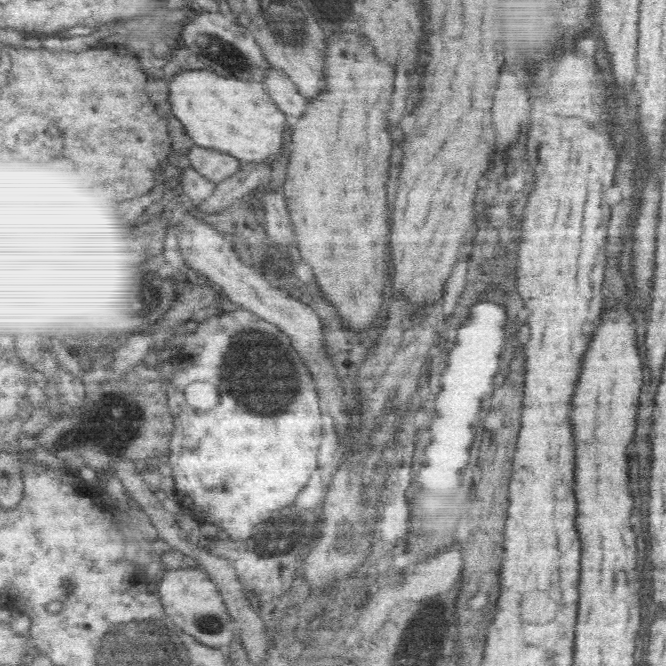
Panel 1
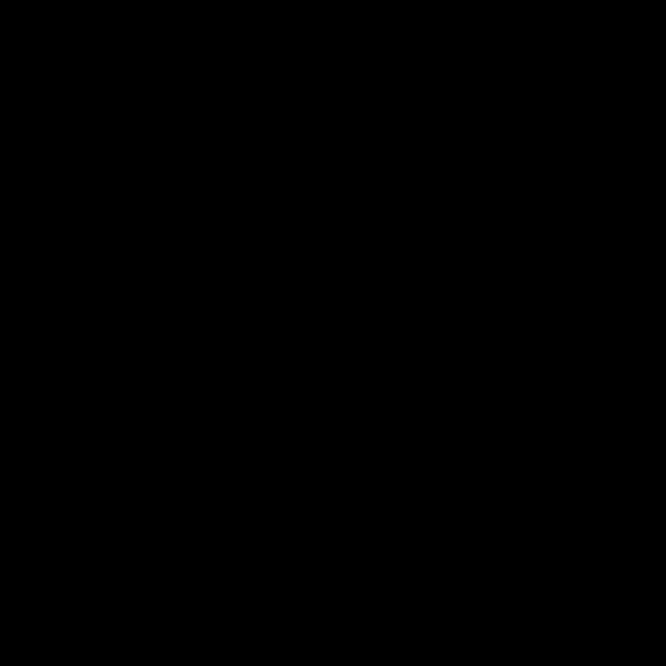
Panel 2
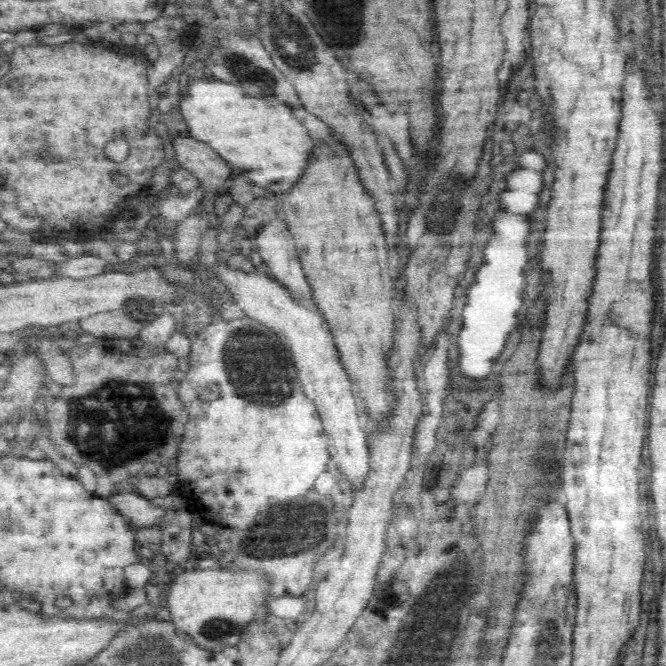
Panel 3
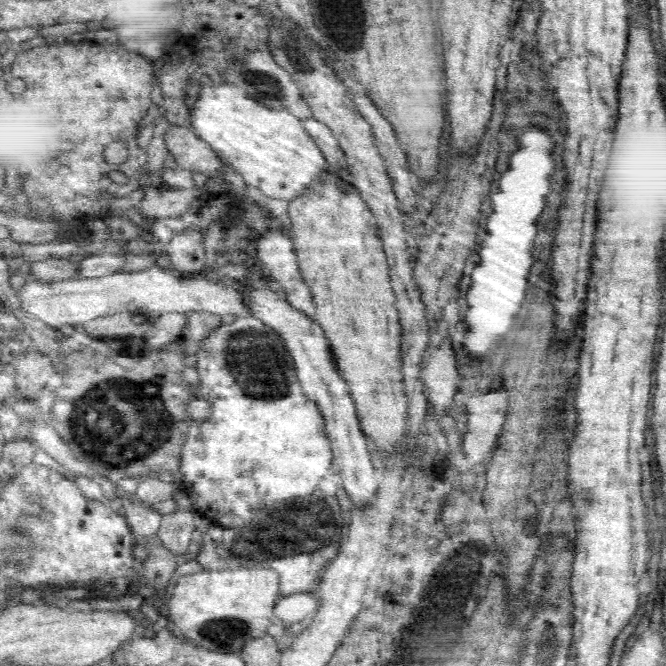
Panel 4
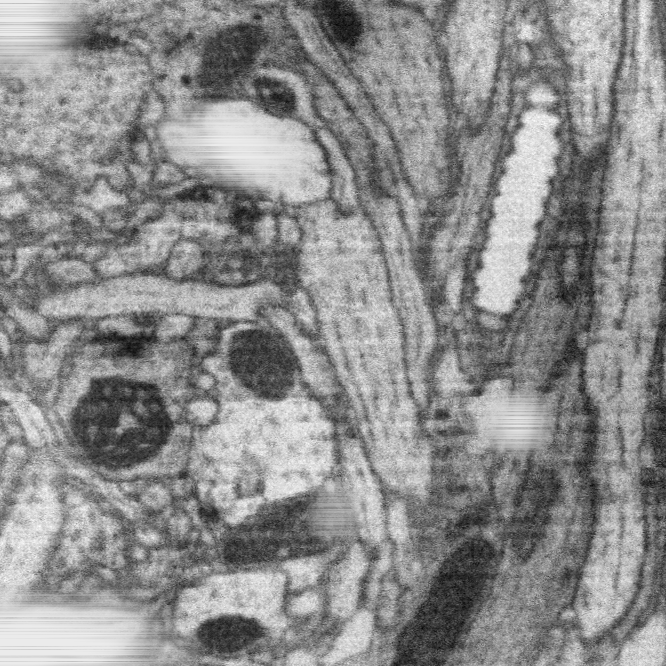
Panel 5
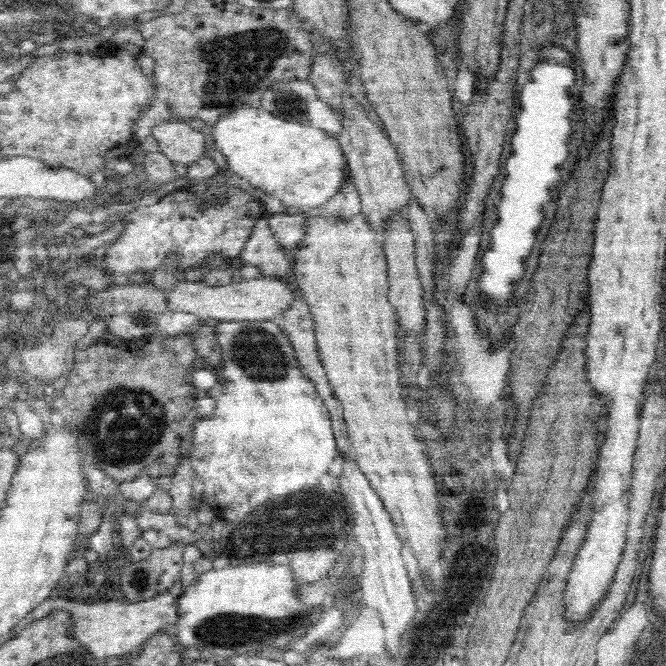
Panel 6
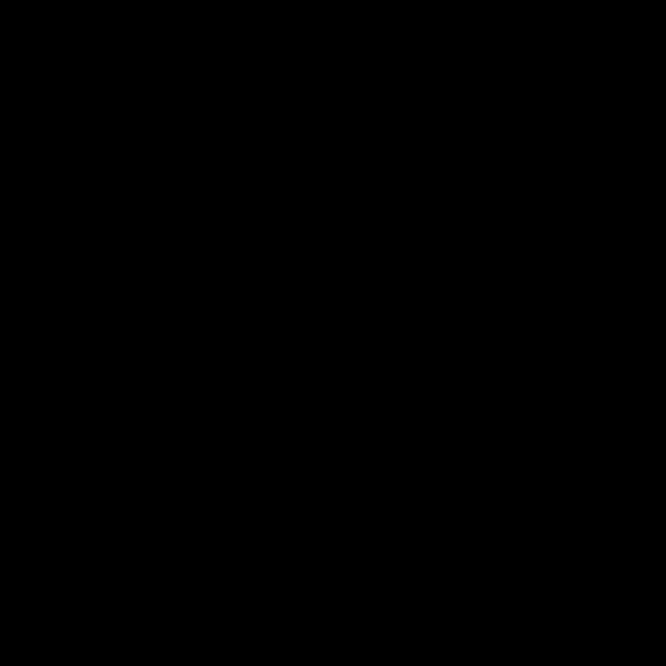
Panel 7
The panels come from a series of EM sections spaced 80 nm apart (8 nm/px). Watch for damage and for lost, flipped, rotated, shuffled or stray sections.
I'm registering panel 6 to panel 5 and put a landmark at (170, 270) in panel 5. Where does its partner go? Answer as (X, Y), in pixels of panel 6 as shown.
(161, 267)

